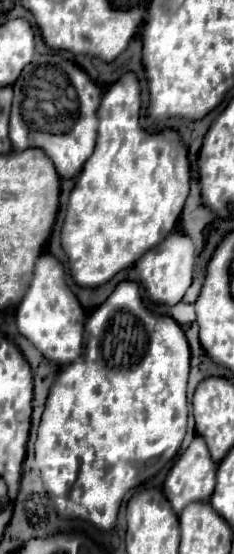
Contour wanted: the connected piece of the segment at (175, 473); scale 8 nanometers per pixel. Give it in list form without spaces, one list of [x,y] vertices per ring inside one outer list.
[[[195,436],[189,448],[179,456],[175,466],[169,470],[163,492],[179,514],[189,502],[209,500],[215,488],[217,462],[211,458],[203,436]]]

